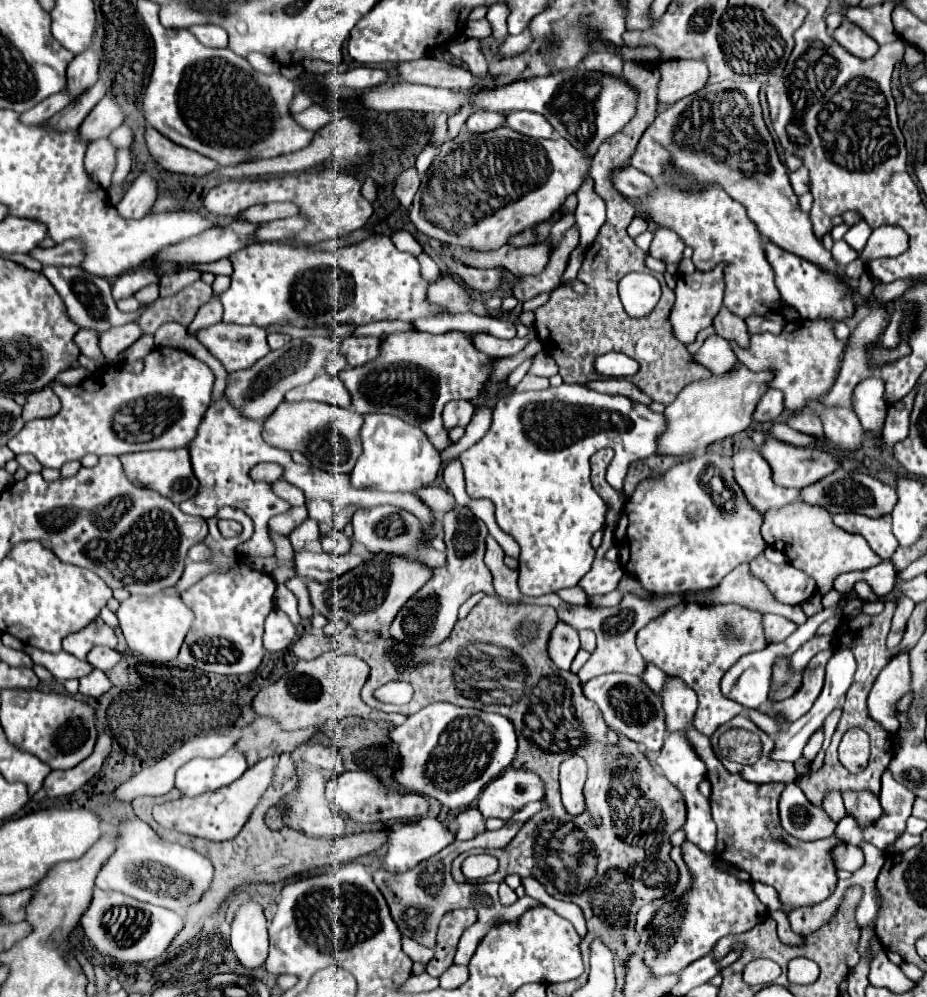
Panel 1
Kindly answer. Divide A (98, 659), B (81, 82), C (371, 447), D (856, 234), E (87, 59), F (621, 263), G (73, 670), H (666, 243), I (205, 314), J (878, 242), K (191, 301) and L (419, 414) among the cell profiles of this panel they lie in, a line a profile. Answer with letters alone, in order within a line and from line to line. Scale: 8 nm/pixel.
A
B E
C
D
F
G
H
I
J
K
L

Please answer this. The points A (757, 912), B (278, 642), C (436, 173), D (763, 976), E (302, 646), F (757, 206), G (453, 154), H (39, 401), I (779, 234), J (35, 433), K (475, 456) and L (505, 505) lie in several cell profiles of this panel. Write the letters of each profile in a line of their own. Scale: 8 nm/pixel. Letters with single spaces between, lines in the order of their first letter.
A
B
C G
D
E
F I
H
J
K L

